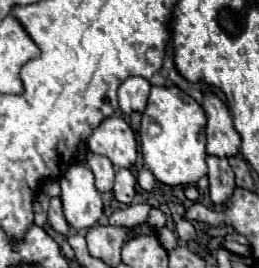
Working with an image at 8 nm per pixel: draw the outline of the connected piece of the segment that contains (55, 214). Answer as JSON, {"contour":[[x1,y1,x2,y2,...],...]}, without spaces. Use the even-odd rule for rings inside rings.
{"contour":[[58,197,50,201,48,221,50,221,50,225,52,225,52,229,54,229,56,233,60,233,60,235,68,235,70,225,68,225,68,221,66,221,64,213,62,213,62,203,60,203,60,199,58,199]]}

